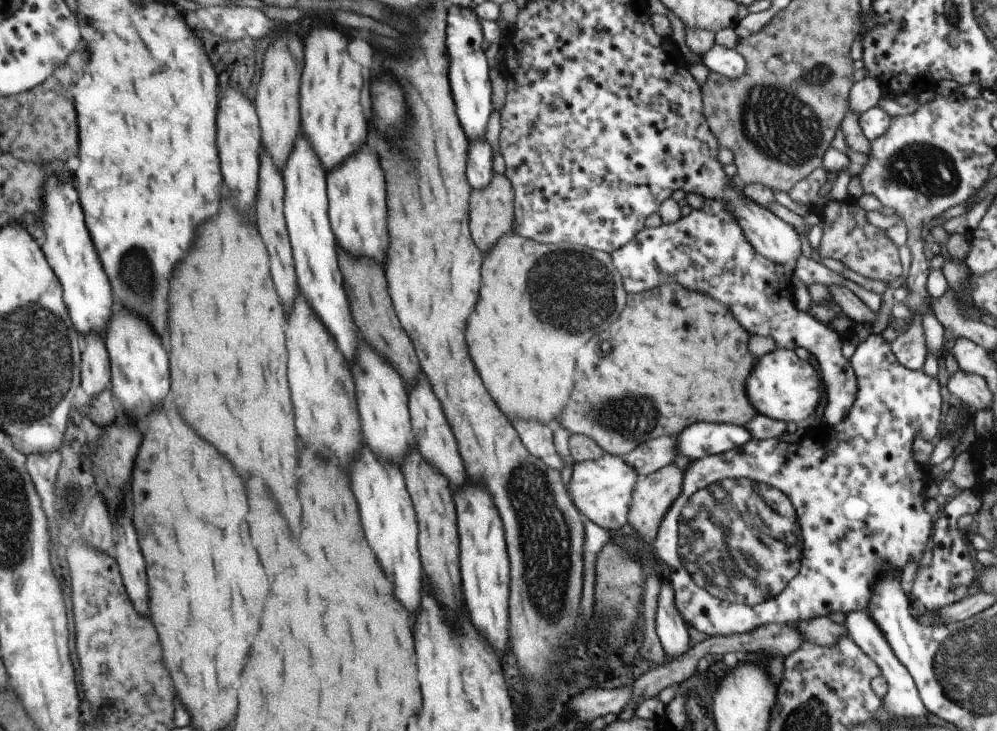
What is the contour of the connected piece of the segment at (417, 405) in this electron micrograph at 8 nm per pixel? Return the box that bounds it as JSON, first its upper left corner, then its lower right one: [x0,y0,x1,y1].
[408,374,463,488]

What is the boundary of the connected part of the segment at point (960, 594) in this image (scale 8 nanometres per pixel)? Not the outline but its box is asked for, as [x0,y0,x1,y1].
[908,488,980,616]

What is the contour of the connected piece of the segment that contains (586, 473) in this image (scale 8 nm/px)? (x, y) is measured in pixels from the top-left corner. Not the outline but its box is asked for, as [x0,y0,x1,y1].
[568,453,639,532]

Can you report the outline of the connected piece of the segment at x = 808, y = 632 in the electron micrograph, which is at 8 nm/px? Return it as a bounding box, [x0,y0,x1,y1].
[789,617,846,646]

